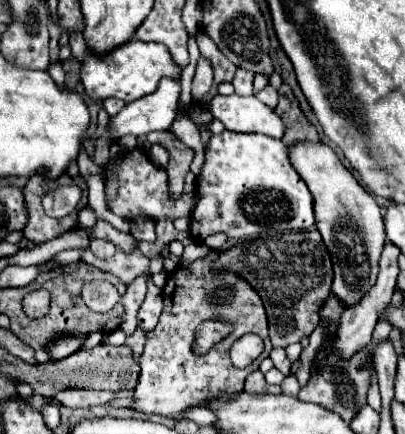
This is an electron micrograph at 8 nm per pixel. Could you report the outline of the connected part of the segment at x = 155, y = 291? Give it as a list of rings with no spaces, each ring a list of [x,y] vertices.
[[[150,274],[146,276],[146,282],[148,282],[148,292],[146,292],[146,298],[138,310],[138,326],[144,332],[150,332],[156,328],[158,316],[162,312],[162,296],[160,296],[160,288],[152,282]]]

